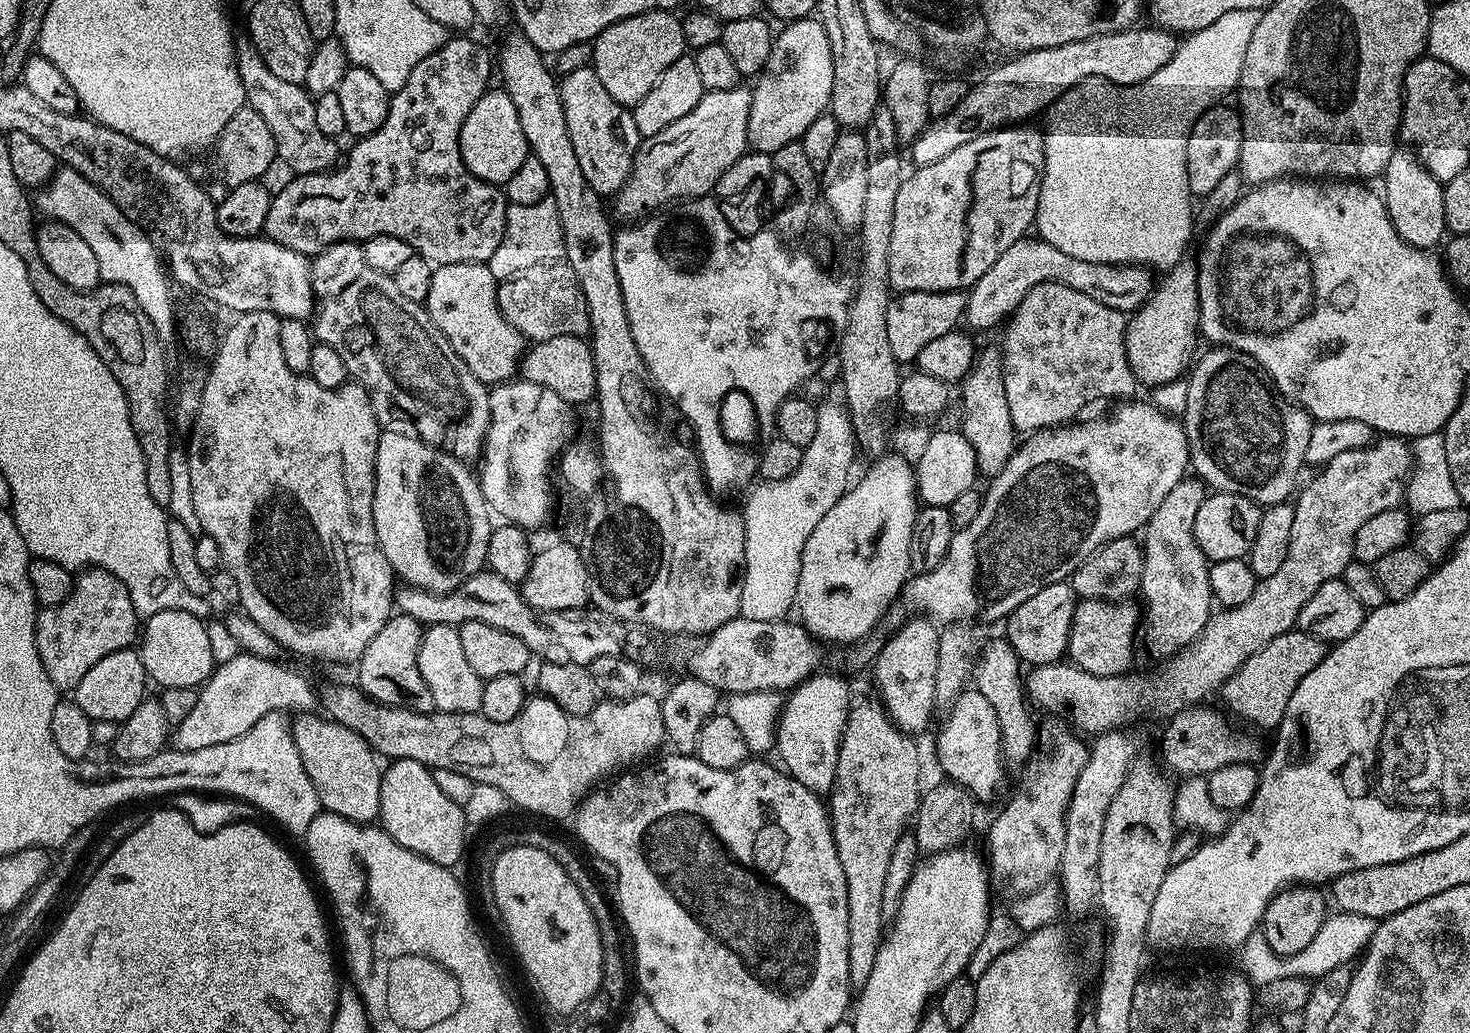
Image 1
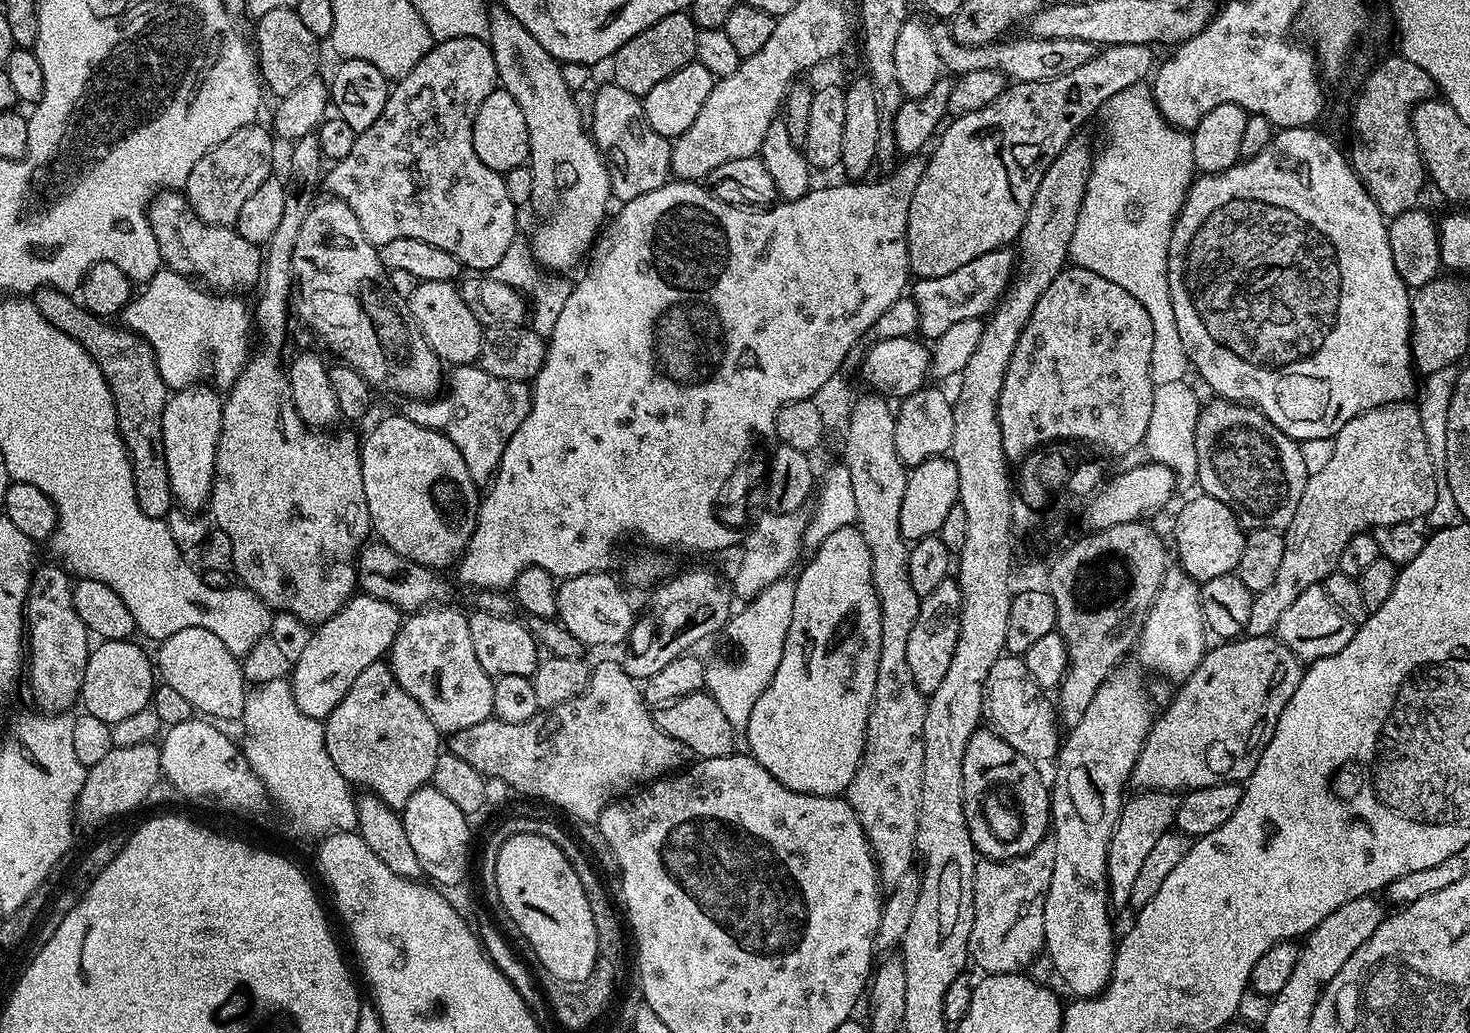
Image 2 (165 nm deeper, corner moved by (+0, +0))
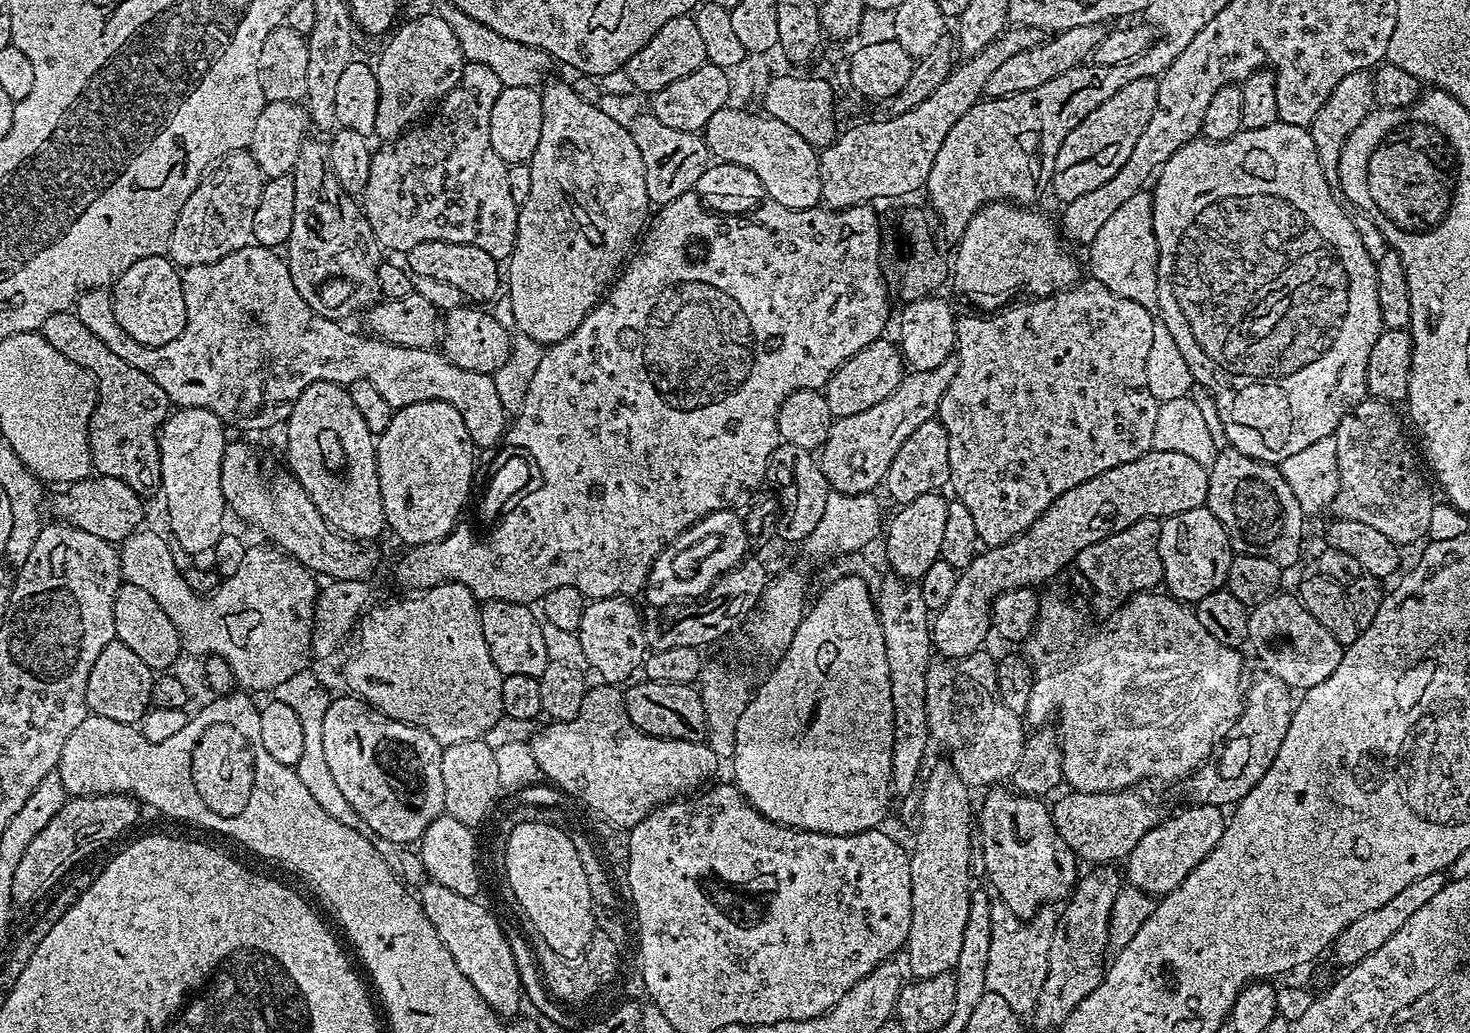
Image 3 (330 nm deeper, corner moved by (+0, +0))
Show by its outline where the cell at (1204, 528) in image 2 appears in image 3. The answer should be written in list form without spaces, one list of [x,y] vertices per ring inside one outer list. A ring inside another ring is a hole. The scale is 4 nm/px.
[[[1206,506],[1163,517],[1158,554],[1162,554],[1163,587],[1168,587],[1165,589],[1181,602],[1195,602],[1206,598],[1206,594],[1221,591],[1227,585],[1234,555],[1228,529]]]

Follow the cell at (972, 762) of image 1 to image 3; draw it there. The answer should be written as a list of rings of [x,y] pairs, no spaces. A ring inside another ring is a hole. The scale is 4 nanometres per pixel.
[[[992,786],[983,793],[984,801],[979,801],[978,804],[978,856],[984,859],[984,872],[988,875],[988,880],[992,883],[991,891],[997,892],[999,903],[1004,904],[1010,909],[1019,920],[1025,922],[1032,919],[1036,915],[1038,909],[1045,907],[1049,902],[1056,902],[1052,900],[1063,901],[1065,897],[1071,893],[1072,889],[1076,887],[1076,881],[1078,879],[1078,871],[1076,872],[1076,864],[1078,865],[1078,857],[1076,853],[1071,852],[1071,850],[1066,846],[1064,840],[1058,834],[1058,830],[1054,826],[1052,821],[1052,814],[1049,805],[1045,803],[1043,799],[1034,796],[1022,796],[1019,792],[1013,790],[1008,786]]]

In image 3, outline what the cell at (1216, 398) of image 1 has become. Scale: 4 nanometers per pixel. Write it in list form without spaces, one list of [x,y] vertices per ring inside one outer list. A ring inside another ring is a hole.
[[[1225,447],[1208,468],[1206,507],[1228,529],[1233,553],[1258,553],[1262,558],[1273,560],[1281,570],[1288,570],[1299,562],[1306,513],[1277,465],[1243,456],[1234,447]]]

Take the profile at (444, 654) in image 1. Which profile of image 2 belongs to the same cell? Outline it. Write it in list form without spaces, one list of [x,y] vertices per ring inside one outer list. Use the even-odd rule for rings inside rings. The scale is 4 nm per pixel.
[[[429,606],[411,613],[401,623],[400,632],[390,649],[390,667],[402,690],[406,690],[406,694],[410,694],[410,698],[414,698],[414,702],[418,702],[422,710],[426,710],[430,722],[434,722],[434,726],[442,734],[466,730],[466,726],[478,726],[478,722],[492,716],[494,706],[494,680],[486,674],[486,670],[482,670],[474,655],[468,616],[456,608],[448,607]]]

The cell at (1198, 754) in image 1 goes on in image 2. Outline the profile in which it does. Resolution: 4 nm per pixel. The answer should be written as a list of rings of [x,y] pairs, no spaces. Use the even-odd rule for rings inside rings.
[[[1140,790],[1135,794],[1137,796],[1133,800],[1123,801],[1108,847],[1108,899],[1113,909],[1129,907],[1131,890],[1134,889],[1142,862],[1158,838],[1173,827],[1180,805],[1180,796],[1174,792]]]

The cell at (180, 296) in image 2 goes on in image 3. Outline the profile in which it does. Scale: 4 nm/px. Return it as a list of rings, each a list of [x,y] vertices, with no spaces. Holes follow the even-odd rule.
[[[255,242],[247,244],[245,248],[234,254],[226,254],[226,258],[218,258],[218,262],[183,269],[180,281],[182,282],[182,294],[186,294],[186,326],[178,339],[166,346],[151,348],[142,342],[134,342],[134,338],[130,338],[130,334],[126,334],[126,330],[122,330],[122,326],[118,326],[118,318],[114,318],[109,293],[103,288],[94,288],[91,292],[83,293],[74,305],[76,316],[87,326],[90,334],[94,334],[94,338],[106,342],[106,346],[110,346],[110,350],[114,350],[114,354],[118,354],[118,358],[130,362],[130,366],[138,366],[138,370],[142,370],[142,374],[150,374],[150,378],[154,378],[154,382],[158,382],[158,386],[162,386],[162,390],[166,390],[169,401],[177,409],[205,408],[216,414],[229,429],[241,428],[244,432],[264,432],[267,428],[274,427],[275,424],[283,425],[287,421],[289,414],[294,410],[294,402],[298,402],[298,394],[302,394],[302,390],[306,390],[306,386],[310,386],[314,382],[334,382],[346,386],[350,382],[365,380],[372,383],[382,393],[382,398],[386,398],[386,402],[390,402],[390,406],[394,410],[405,408],[414,402],[426,402],[427,400],[450,402],[450,406],[454,406],[454,410],[458,410],[458,414],[462,414],[462,422],[466,422],[466,430],[470,430],[470,438],[477,449],[492,448],[499,440],[505,439],[506,429],[510,424],[510,414],[502,406],[502,398],[498,398],[498,386],[494,386],[489,373],[462,370],[462,366],[454,366],[454,362],[450,362],[440,350],[404,348],[400,344],[387,344],[379,338],[369,338],[367,335],[364,335],[365,337],[359,336],[358,333],[343,328],[343,323],[328,320],[324,316],[317,316],[316,311],[298,294],[298,290],[294,286],[294,278],[290,278],[287,259],[275,248],[264,248]]]

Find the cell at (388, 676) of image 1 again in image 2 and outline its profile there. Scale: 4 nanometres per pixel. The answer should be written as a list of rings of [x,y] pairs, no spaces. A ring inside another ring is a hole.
[[[384,662],[366,666],[358,674],[346,698],[334,706],[323,725],[330,762],[338,766],[338,774],[349,785],[364,788],[360,790],[397,810],[403,810],[410,802],[410,794],[431,781],[434,762],[438,762],[442,751],[442,733],[430,722],[426,710],[402,690]]]

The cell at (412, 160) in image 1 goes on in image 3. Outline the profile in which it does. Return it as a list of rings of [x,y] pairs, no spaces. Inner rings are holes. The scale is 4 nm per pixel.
[[[465,63],[463,80],[440,101],[440,112],[427,117],[428,124],[413,126],[373,151],[362,207],[381,249],[407,254],[418,242],[441,240],[473,244],[498,262],[511,257],[520,210],[510,194],[508,165],[490,143],[490,110],[504,88],[490,66]]]

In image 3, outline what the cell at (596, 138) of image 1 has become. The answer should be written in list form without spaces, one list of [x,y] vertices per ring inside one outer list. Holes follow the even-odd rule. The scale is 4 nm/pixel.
[[[651,114],[638,117],[630,124],[630,131],[642,153],[642,164],[646,170],[646,192],[653,205],[669,204],[674,202],[674,198],[695,189],[698,178],[702,178],[710,163],[710,153],[704,144],[703,135],[674,130],[663,122],[658,122],[658,118]]]

